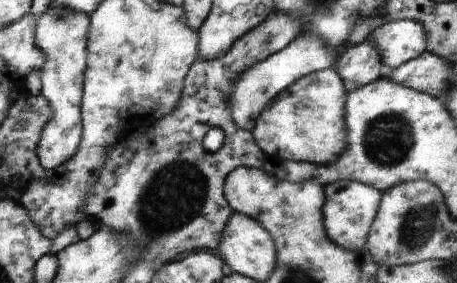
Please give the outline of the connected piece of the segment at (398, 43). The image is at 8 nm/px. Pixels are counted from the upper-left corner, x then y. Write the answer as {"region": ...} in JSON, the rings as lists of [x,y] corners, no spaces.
{"region":[[[411,19],[385,23],[368,38],[381,54],[384,67],[397,68],[420,57],[426,51],[424,27]]]}

